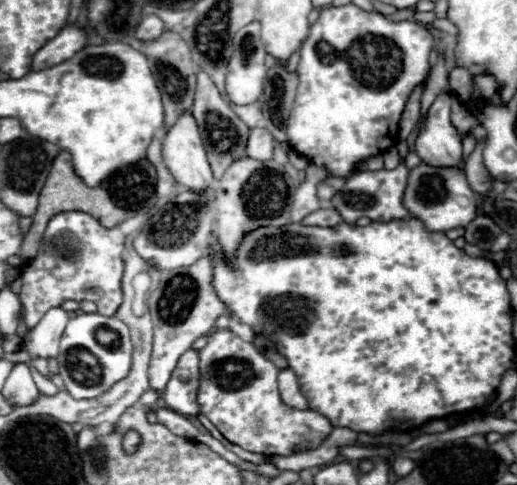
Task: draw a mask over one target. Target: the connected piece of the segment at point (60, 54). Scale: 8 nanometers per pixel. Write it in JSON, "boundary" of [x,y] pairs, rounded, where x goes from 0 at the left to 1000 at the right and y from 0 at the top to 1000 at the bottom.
{"boundary":[[[132,54],[116,62],[89,95],[81,95],[66,120],[58,144],[89,144],[89,136],[108,136],[112,128],[124,128],[128,120],[139,120],[151,103],[159,103],[166,87],[166,66],[147,54]]]}

